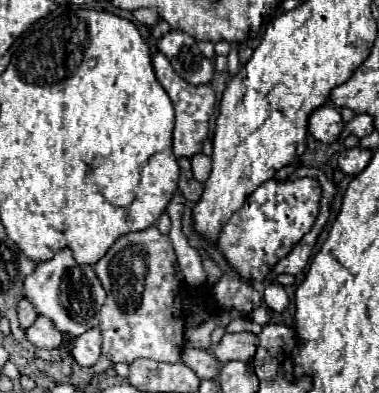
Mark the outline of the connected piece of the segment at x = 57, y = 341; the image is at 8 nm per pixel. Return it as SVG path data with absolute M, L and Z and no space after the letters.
M40 315L34 321L34 325L26 329L26 337L38 349L54 349L54 347L60 347L64 341L64 333L58 331L58 327L54 327L52 319L46 319L44 315Z

